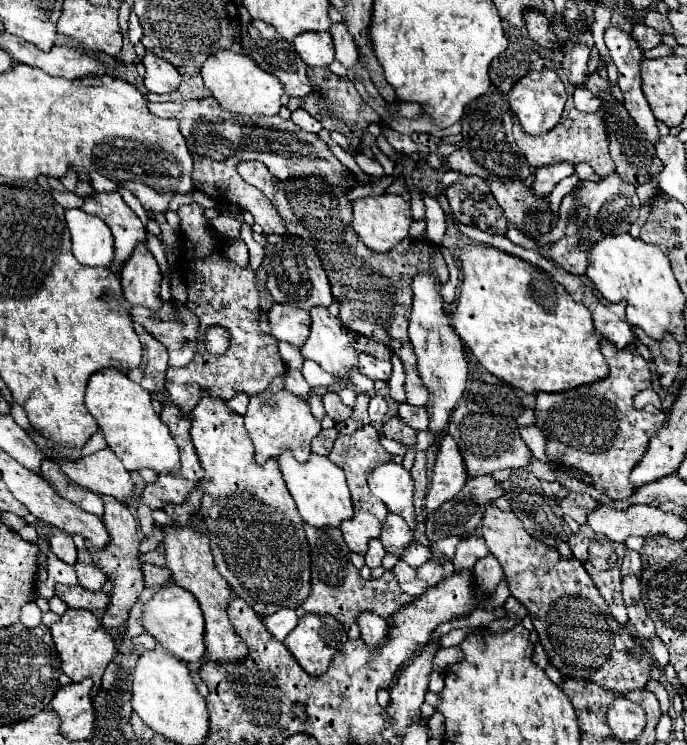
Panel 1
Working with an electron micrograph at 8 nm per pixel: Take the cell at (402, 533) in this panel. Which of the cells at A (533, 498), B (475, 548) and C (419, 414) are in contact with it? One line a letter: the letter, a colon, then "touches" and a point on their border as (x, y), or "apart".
A: apart
B: apart
C: apart

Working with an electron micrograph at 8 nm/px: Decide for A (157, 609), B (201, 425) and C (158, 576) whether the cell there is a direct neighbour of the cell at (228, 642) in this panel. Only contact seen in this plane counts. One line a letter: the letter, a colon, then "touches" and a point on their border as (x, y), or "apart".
A: touches (200, 610)
B: touches (215, 564)
C: touches (162, 566)

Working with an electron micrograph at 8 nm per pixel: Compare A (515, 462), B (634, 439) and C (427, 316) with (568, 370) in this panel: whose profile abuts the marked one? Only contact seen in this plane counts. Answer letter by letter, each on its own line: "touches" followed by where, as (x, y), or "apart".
A: touches (510, 384)
B: touches (585, 384)
C: touches (456, 333)

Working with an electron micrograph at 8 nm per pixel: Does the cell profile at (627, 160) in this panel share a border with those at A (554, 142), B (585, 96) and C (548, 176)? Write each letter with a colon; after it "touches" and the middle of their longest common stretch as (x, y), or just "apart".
A: touches (608, 140)
B: touches (594, 94)
C: apart

